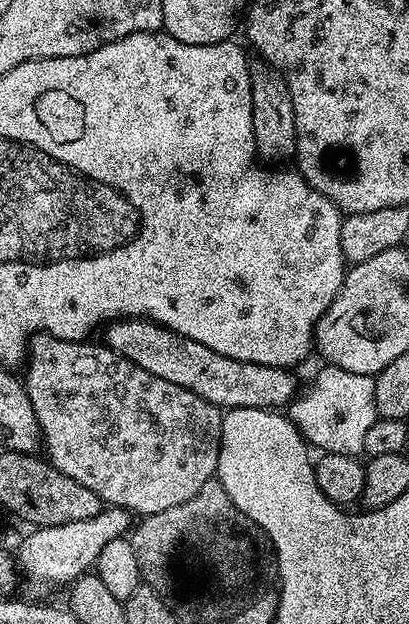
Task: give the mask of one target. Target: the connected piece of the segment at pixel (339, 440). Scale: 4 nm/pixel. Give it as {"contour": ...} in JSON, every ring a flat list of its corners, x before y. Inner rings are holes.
{"contour":[[323,365,322,370,315,376,310,388,302,395,297,395,287,407,287,415,294,425,300,429,307,443,323,453,344,453,345,456,356,456,362,452,364,437,369,427,379,417,375,402,375,384,373,377,349,373,339,367]]}

